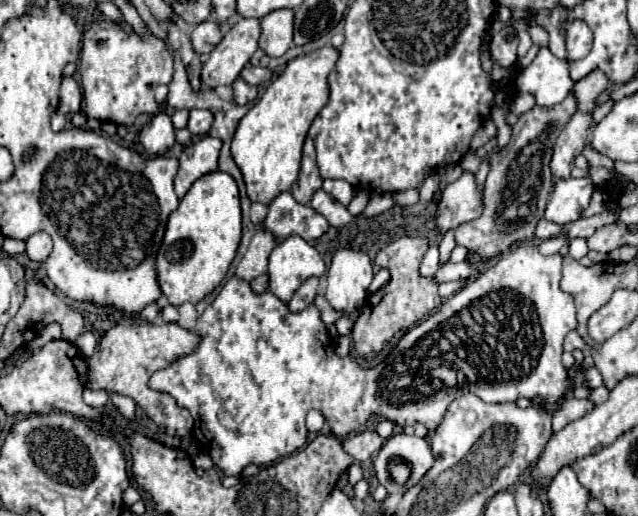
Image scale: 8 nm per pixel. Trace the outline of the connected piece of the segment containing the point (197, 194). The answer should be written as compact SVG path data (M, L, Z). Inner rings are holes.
M213 171L209 175L203 175L191 185L187 195L181 199L179 207L169 215L165 237L155 259L161 293L175 307L183 305L185 301L199 303L207 293L211 293L223 281L237 253L239 241L241 241L241 207L239 207L239 189L235 179L231 175L225 175L223 171Z

